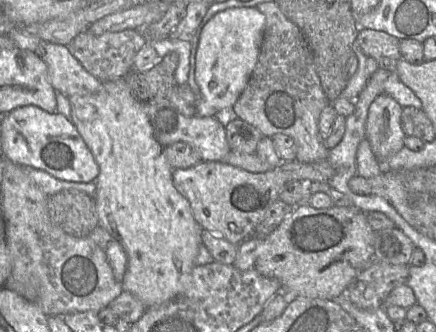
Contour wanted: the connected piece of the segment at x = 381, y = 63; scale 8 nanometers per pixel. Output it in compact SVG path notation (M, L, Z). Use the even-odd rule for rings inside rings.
M360 26L356 39L356 44L364 55L372 57L380 69L389 72L396 72L396 65L401 59L399 42L400 40L386 32Z

